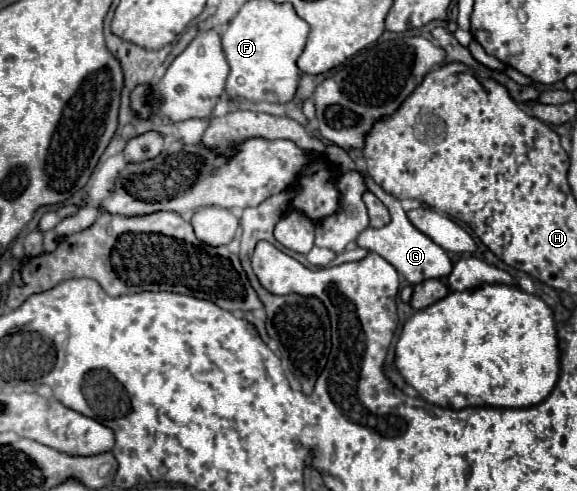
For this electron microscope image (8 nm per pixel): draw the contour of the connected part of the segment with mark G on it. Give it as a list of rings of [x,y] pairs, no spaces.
[[[366,176],[366,186],[370,188],[370,192],[380,198],[388,210],[390,210],[390,224],[382,226],[382,228],[372,228],[368,226],[356,240],[356,244],[360,248],[366,248],[370,252],[376,252],[380,254],[384,260],[388,260],[410,284],[420,284],[428,278],[446,278],[450,272],[452,272],[452,266],[454,262],[450,260],[448,252],[442,248],[442,246],[436,246],[436,242],[432,242],[426,234],[422,234],[420,230],[416,230],[416,226],[412,226],[412,222],[408,222],[408,216],[404,212],[404,208],[400,206],[400,200],[394,198],[392,194],[384,192],[372,178]]]

